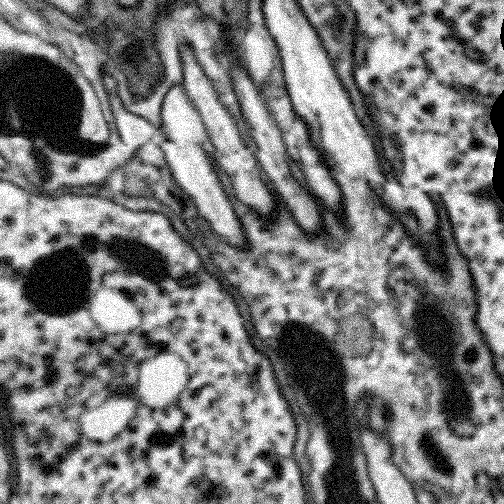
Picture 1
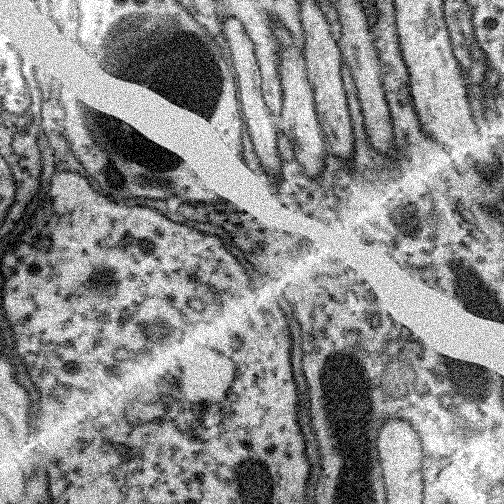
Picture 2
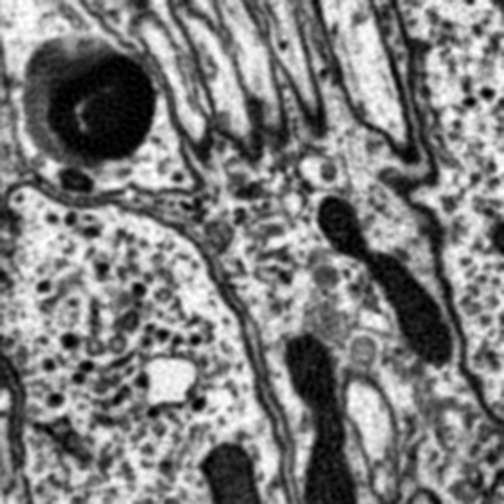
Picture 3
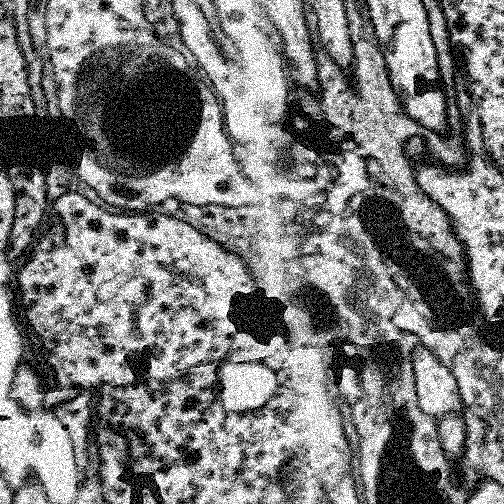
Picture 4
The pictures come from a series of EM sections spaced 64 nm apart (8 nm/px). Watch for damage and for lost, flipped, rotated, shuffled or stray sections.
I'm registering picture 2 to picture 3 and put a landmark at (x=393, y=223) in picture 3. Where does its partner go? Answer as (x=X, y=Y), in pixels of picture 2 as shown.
(x=465, y=218)

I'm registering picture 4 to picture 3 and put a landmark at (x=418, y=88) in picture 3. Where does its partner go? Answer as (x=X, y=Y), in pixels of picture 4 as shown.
(x=464, y=91)

